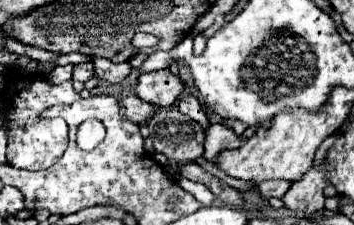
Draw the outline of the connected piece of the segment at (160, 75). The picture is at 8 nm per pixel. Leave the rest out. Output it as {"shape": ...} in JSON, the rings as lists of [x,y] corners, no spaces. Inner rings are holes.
{"shape":[[[160,69],[138,75],[132,89],[142,101],[148,101],[156,107],[170,107],[182,93],[184,85],[182,79],[176,77],[170,69]]]}

